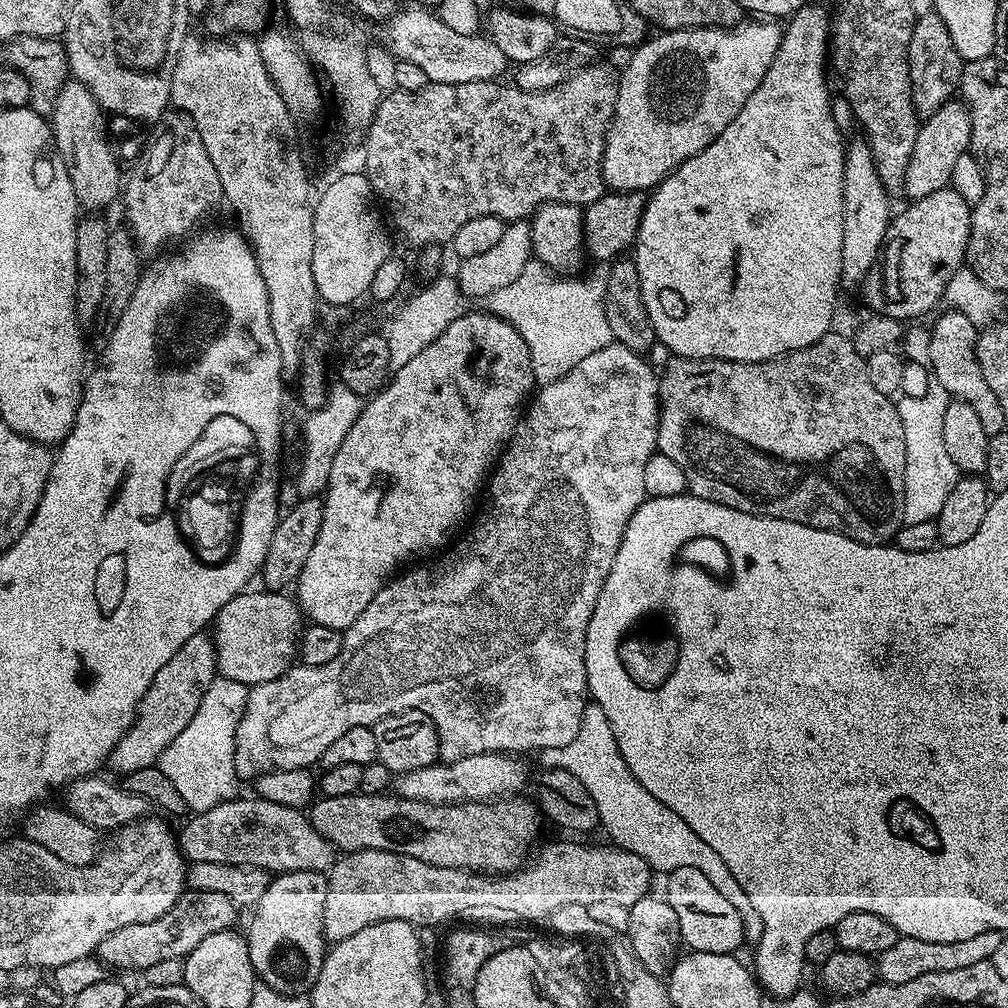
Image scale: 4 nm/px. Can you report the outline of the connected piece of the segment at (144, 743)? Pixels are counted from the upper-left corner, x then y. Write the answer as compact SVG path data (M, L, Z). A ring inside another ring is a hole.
M203 631L188 638L178 653L155 674L154 682L137 709L132 727L119 740L118 746L109 756L109 767L112 766L124 776L133 773L134 770L153 767L166 746L186 728L190 719L194 718L202 694L209 688L210 682L217 679L216 666L217 654L213 637L207 631Z

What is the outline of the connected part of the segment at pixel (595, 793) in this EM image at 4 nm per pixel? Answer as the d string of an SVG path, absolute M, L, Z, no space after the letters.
M595 702L585 704L582 726L578 726L574 739L566 742L566 746L543 749L538 759L544 768L557 768L574 774L574 778L590 790L590 798L594 798L594 806L598 806L599 827L602 832L604 828L615 847L638 854L638 858L645 860L657 873L667 874L678 870L678 866L694 866L694 870L702 870L702 874L714 882L718 894L738 910L744 920L745 941L755 942L762 938L762 918L758 918L758 910L754 910L750 898L746 898L746 890L742 890L730 870L726 870L726 862L722 862L722 858L718 858L718 854L714 854L714 850L710 850L710 846L706 846L706 842L702 842L702 838L698 838L698 834L694 834L694 830L690 830L674 810L670 810L670 806L662 806L662 802L658 802L658 798L654 798L654 794L650 794L646 786L630 774L602 706Z

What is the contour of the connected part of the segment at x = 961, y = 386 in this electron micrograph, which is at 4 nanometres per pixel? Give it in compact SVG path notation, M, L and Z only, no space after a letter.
M944 310L944 313L932 324L932 333L928 336L927 363L934 377L935 383L947 390L953 400L967 402L978 414L982 422L982 430L988 436L1005 431L1006 421L1002 418L1002 410L994 390L982 379L982 366L978 366L976 357L977 325L973 324L966 314L955 310Z

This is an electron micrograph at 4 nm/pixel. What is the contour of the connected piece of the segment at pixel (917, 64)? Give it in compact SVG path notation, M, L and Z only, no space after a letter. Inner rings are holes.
M931 11L916 17L907 58L910 62L911 94L915 110L921 117L927 118L957 95L960 75L964 73L966 63L958 46L954 46L954 37L950 34L943 15Z

